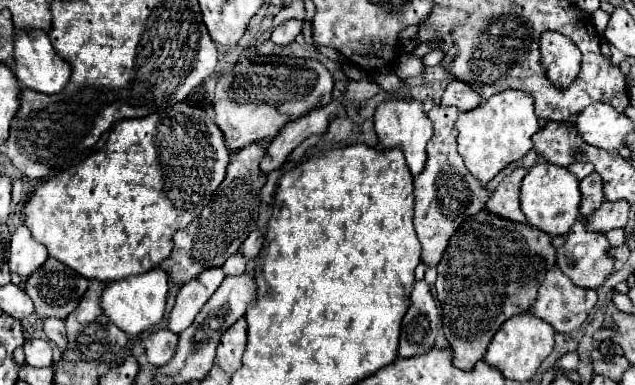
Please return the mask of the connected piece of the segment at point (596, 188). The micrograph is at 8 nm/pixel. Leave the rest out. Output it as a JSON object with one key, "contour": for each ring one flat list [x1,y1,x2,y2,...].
{"contour":[[592,172,580,182,580,194,582,194,582,200,580,200,582,216,590,216,594,210,600,208,600,204,604,202,604,192,602,192,602,180,596,172]]}

